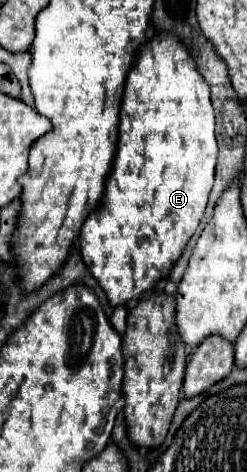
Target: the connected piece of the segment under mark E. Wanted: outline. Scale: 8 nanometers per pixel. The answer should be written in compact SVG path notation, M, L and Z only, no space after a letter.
M153 37L139 49L125 83L119 119L119 145L103 201L99 209L85 219L79 237L81 259L105 291L111 307L133 305L145 291L151 291L169 275L205 215L217 161L215 115L209 85L201 81L185 49L181 49L177 41L169 41L169 37Z

